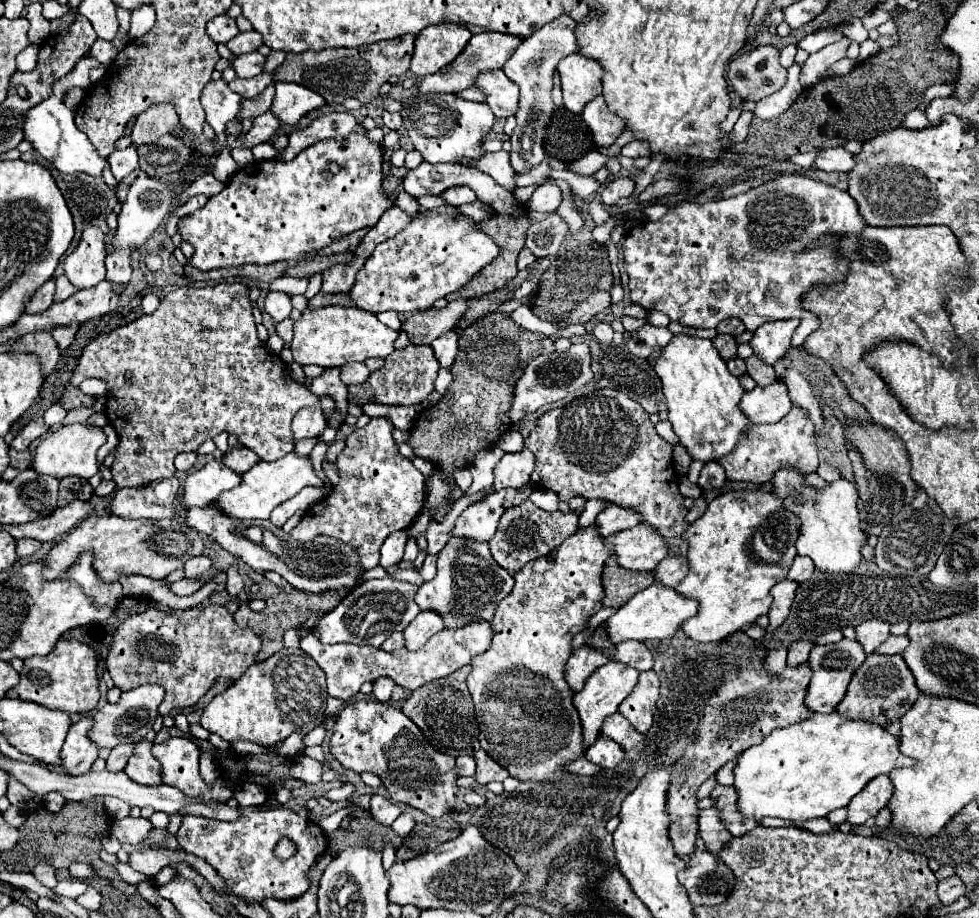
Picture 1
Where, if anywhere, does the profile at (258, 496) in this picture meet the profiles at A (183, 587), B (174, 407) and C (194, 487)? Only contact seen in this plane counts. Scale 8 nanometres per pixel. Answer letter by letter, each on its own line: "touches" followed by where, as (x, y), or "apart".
A: apart
B: touches (275, 459)
C: touches (228, 489)

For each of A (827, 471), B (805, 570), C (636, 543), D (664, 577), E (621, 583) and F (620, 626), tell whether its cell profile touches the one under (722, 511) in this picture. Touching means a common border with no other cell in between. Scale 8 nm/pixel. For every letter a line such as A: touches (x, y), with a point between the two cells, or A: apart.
A: apart
B: touches (790, 566)
C: apart
D: touches (686, 573)
E: apart
F: touches (687, 598)

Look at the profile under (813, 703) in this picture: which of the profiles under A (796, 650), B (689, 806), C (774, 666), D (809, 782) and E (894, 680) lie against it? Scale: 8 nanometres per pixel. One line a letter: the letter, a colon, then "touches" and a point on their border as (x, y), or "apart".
A: touches (810, 652)
B: touches (807, 688)
C: apart
D: touches (825, 713)
E: touches (850, 682)

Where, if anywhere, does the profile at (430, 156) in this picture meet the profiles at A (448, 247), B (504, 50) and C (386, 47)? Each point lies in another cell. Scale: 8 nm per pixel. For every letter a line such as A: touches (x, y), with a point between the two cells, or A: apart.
A: apart
B: touches (434, 92)
C: apart

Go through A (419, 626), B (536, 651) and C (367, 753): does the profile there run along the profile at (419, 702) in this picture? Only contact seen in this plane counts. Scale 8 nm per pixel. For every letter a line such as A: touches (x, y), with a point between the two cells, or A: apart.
A: apart
B: touches (473, 706)
C: touches (424, 736)

